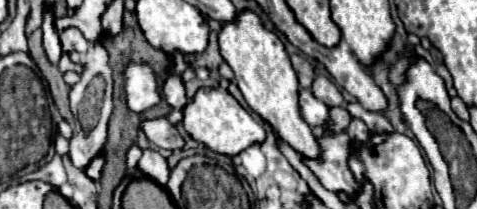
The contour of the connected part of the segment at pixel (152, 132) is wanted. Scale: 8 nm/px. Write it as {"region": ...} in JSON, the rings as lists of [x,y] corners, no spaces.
{"region":[[[143,119],[139,123],[139,129],[147,135],[147,139],[151,143],[155,143],[161,149],[181,149],[185,145],[183,137],[179,135],[179,131],[167,121],[167,119]]]}

